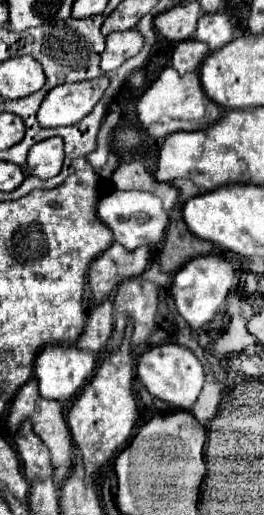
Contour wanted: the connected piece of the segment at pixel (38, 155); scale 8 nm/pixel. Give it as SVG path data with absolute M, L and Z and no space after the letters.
M53 136L53 138L47 138L39 144L35 144L31 150L29 150L29 156L27 156L27 172L37 176L37 178L53 178L59 174L61 166L63 166L63 140L59 136Z

